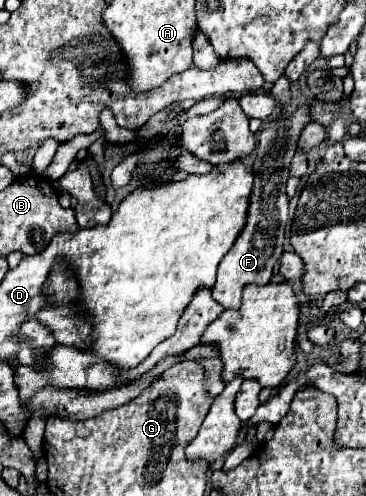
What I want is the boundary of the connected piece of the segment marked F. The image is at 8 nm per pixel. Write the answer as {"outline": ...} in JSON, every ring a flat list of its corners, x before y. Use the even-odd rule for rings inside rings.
{"outline":[[298,107,290,117,278,117,266,123,266,127,258,135,256,155,254,155,254,187,248,205,246,225,242,235,238,235,234,247,224,255,218,265,218,279,212,287,212,297,224,307,234,309,240,305,242,287,246,283,266,285,272,277,274,263,282,255,284,245,284,229,288,223,288,197,286,197,286,181,290,175,290,161,296,153,296,145,302,129,310,123,310,107]]}

